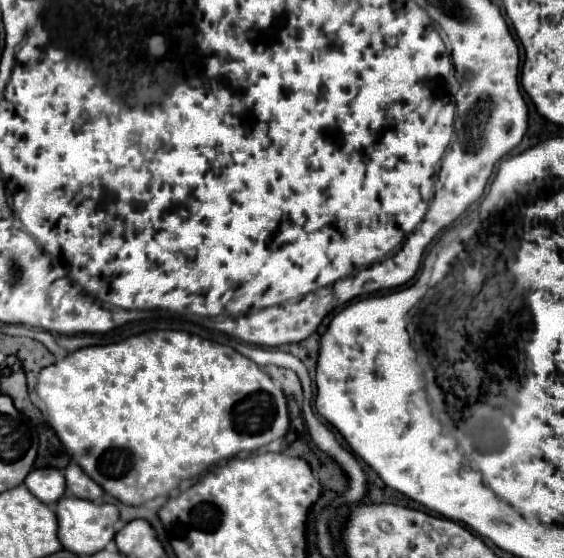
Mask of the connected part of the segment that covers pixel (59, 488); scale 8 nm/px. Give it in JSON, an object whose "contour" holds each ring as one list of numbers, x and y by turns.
{"contour":[[58,468,32,470,26,476,24,484,44,504,56,504,66,492,66,478,64,478,64,472]]}

